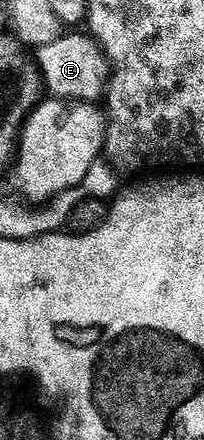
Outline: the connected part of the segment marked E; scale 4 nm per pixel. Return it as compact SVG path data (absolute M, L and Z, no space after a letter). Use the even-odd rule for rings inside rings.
M77 32L62 33L51 44L40 47L36 51L35 62L40 69L44 89L52 97L96 103L106 97L111 63L96 38L85 32L73 33Z

